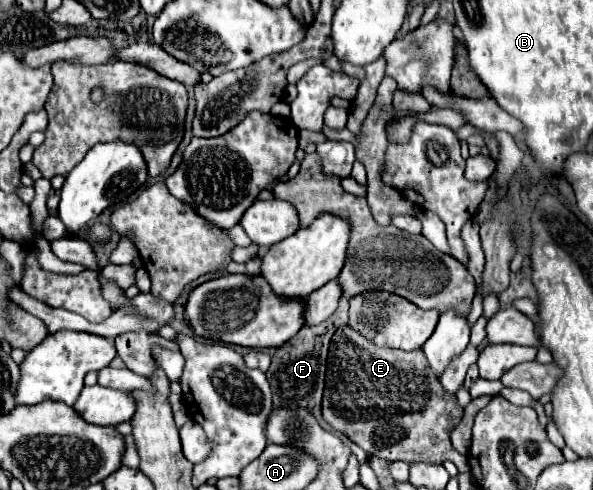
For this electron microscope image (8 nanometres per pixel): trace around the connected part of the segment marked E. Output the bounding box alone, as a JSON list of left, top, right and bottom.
[322,326,468,472]

